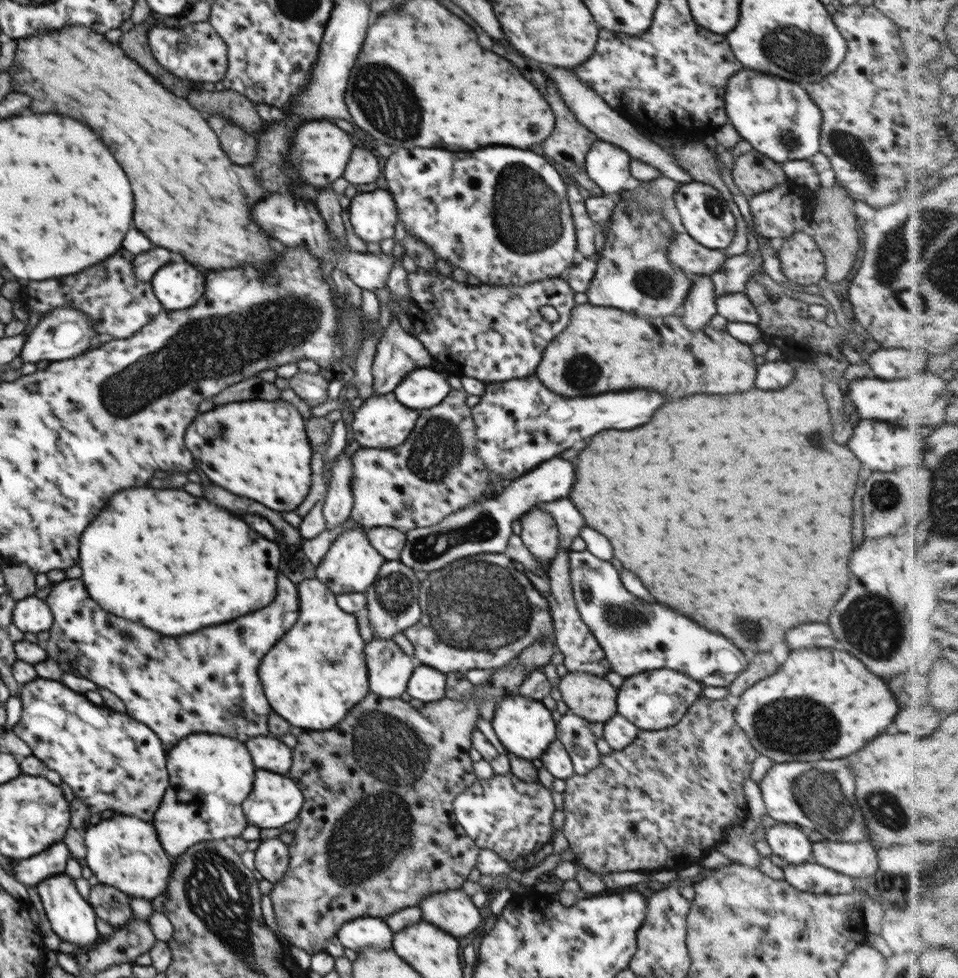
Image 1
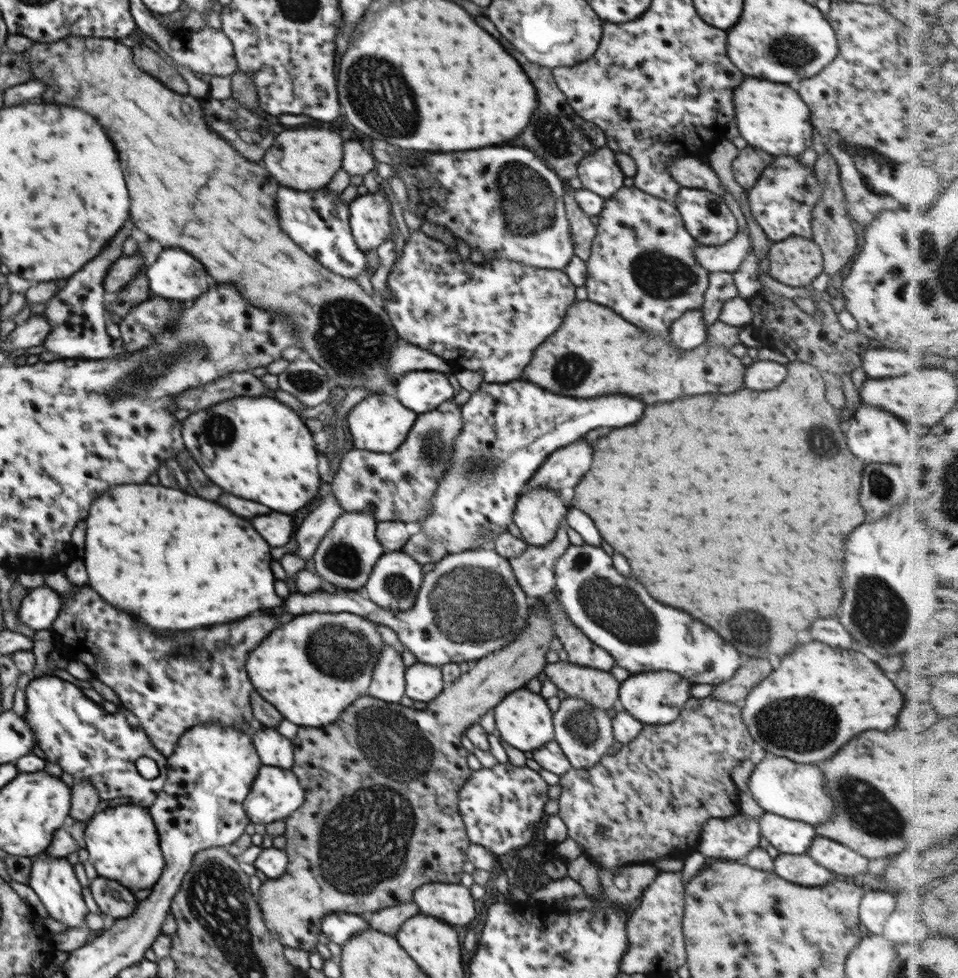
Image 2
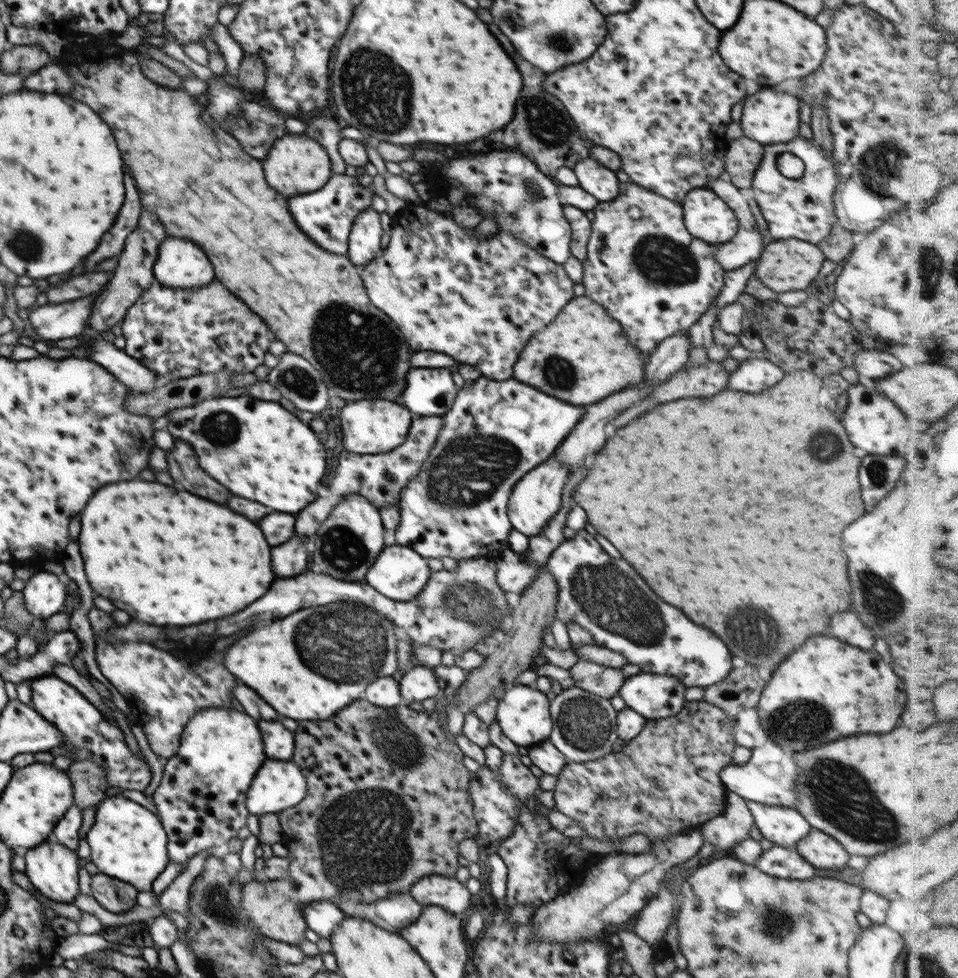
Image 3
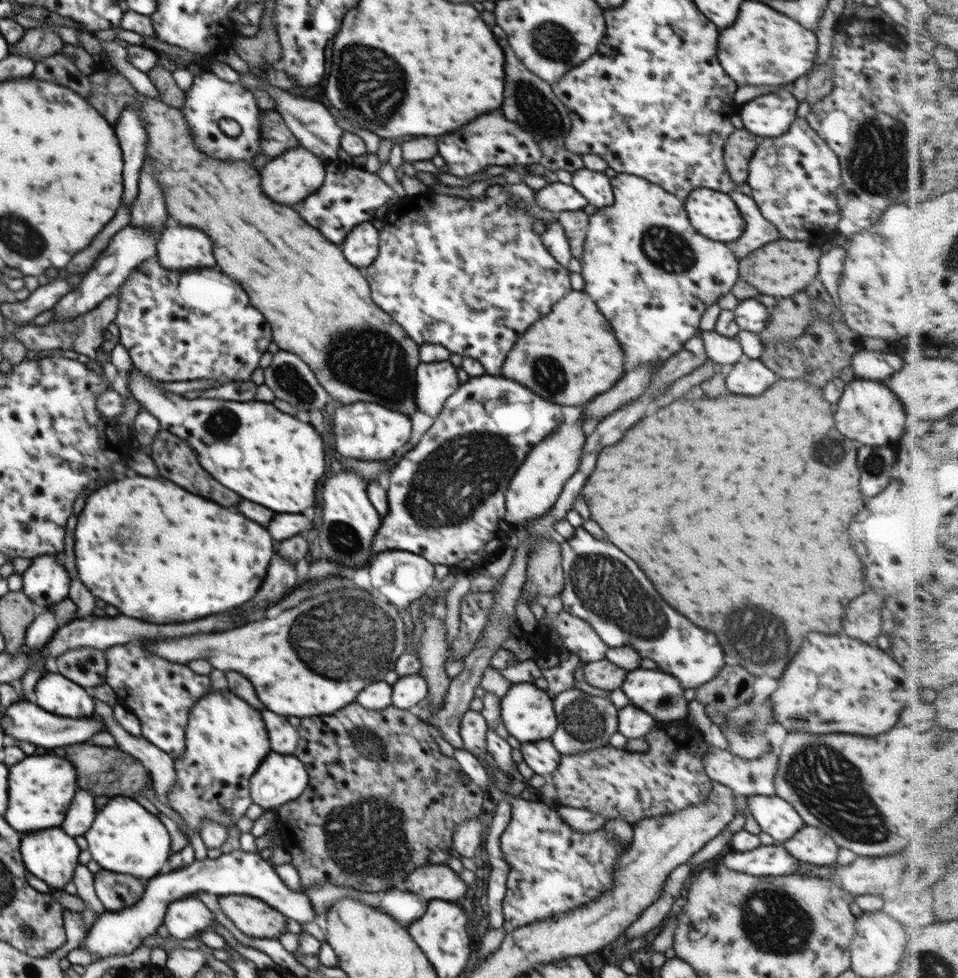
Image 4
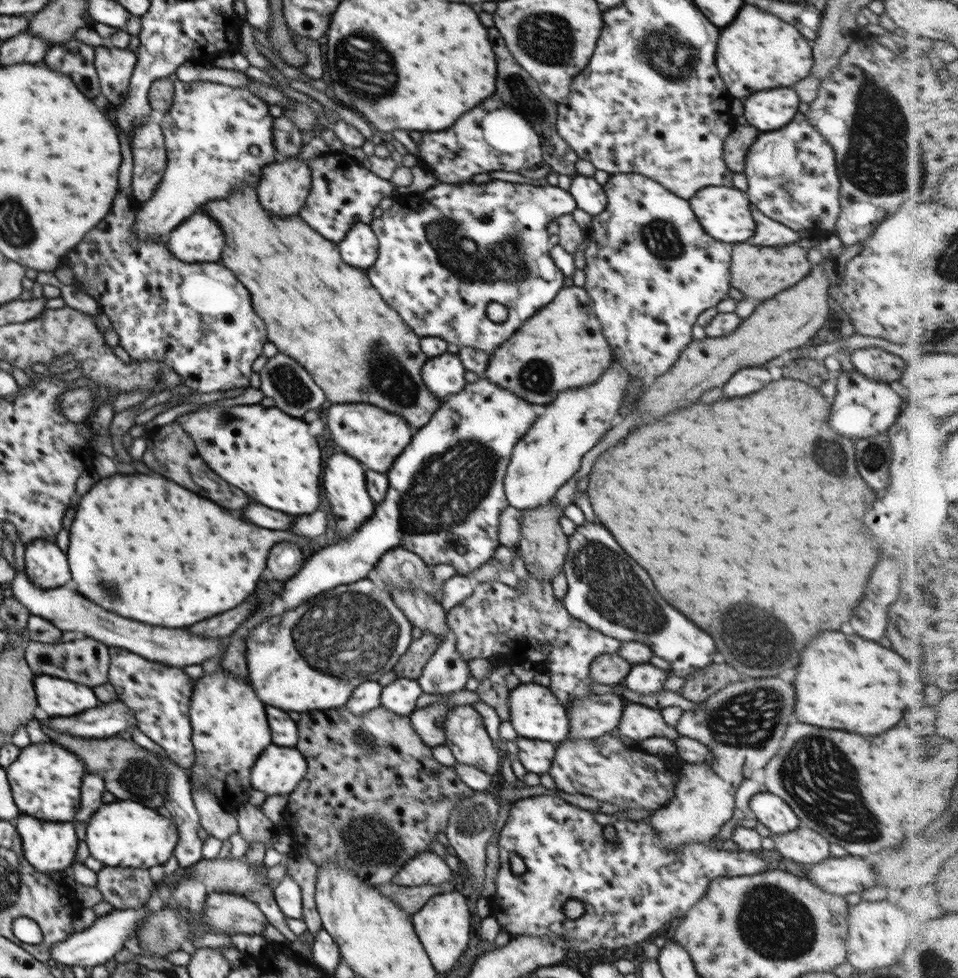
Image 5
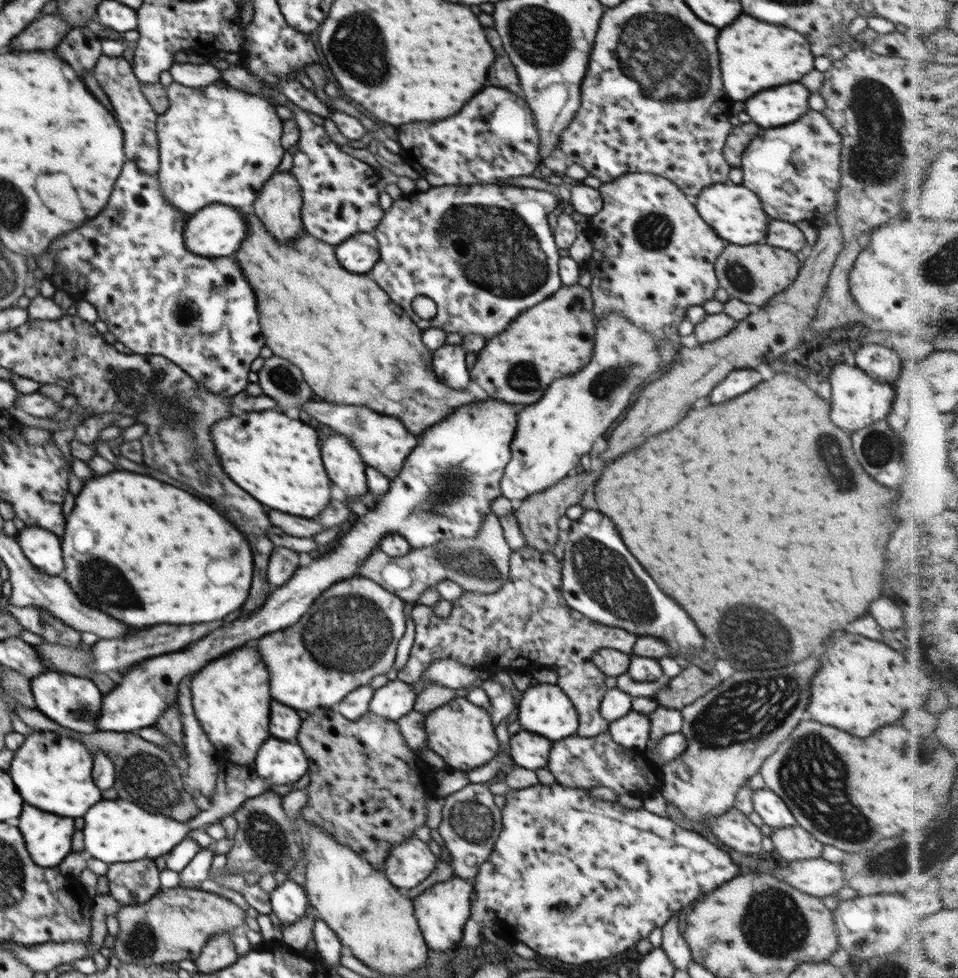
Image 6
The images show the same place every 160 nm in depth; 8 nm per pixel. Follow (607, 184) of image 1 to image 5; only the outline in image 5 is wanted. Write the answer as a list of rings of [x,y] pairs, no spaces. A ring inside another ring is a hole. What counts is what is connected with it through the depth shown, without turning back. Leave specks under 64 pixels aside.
[[[575,174],[571,180],[569,193],[574,197],[576,207],[588,212],[592,217],[607,207],[607,196],[603,186],[594,177]]]

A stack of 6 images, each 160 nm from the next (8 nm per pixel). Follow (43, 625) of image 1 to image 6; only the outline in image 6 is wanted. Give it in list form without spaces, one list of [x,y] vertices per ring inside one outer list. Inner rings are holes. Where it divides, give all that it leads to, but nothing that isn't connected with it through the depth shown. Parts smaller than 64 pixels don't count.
[[[26,527],[16,536],[24,556],[40,571],[52,577],[63,576],[65,564],[60,537],[45,528]]]

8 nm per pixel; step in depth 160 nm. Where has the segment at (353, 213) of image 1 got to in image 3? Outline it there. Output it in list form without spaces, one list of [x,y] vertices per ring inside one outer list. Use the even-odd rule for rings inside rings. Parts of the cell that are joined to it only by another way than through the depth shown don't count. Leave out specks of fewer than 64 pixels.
[[[372,209],[361,210],[354,219],[348,240],[348,254],[353,265],[361,268],[382,251],[382,225],[380,213]]]

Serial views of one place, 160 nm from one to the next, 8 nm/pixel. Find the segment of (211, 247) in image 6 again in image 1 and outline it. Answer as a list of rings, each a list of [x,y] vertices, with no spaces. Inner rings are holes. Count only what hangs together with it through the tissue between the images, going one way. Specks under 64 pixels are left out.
[[[171,261],[154,274],[150,284],[164,309],[184,310],[194,306],[202,298],[205,273],[189,261]]]

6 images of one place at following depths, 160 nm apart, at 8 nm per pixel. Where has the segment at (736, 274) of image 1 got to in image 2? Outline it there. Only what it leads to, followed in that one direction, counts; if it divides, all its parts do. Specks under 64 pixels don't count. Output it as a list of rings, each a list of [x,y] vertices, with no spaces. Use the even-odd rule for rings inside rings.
[[[712,272],[709,274],[709,285],[704,293],[701,306],[707,328],[719,319],[722,305],[731,298],[739,296],[736,283],[731,272]]]

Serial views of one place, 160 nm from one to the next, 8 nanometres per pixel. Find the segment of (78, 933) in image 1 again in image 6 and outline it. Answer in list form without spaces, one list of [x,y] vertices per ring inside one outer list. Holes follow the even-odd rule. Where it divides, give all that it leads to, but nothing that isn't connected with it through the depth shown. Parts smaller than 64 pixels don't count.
[[[24,803],[20,813],[18,826],[24,837],[24,842],[30,858],[44,868],[58,866],[72,850],[72,835],[74,834],[74,818],[58,818],[54,814],[48,814],[35,806]]]

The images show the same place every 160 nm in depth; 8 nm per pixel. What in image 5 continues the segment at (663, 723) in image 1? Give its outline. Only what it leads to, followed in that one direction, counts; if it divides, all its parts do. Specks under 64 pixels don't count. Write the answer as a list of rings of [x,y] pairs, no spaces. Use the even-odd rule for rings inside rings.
[[[649,662],[634,664],[622,683],[625,688],[630,688],[632,692],[638,694],[656,694],[664,688],[664,683],[668,680],[669,675]]]

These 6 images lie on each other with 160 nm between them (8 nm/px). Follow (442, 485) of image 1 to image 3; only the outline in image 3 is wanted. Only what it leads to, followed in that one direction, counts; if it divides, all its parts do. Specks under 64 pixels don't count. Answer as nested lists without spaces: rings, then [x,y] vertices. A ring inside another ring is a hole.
[[[443,415],[416,418],[411,422],[406,442],[396,447],[395,450],[385,454],[342,452],[338,472],[336,472],[335,478],[330,484],[330,496],[328,498],[318,498],[316,502],[306,506],[296,516],[296,534],[303,539],[313,536],[318,527],[332,513],[332,509],[349,494],[359,494],[367,498],[376,509],[398,507],[402,489],[420,473],[420,467],[428,459],[428,455],[434,448],[434,443],[436,443],[443,425]]]

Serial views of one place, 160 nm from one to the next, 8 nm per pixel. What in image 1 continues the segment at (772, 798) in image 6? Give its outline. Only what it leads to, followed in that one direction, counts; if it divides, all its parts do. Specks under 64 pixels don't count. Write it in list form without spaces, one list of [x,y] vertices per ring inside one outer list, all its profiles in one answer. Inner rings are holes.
[[[774,825],[765,832],[766,842],[776,856],[786,860],[789,864],[804,864],[811,861],[812,845],[808,836],[801,829],[790,825]]]

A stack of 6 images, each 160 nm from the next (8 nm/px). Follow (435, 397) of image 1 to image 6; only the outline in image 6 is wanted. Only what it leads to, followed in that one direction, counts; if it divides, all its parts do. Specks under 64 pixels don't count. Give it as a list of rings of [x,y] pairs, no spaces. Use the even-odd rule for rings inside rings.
[[[448,345],[433,351],[432,366],[442,384],[454,390],[462,390],[470,382],[470,373],[466,365],[466,351],[461,345]]]

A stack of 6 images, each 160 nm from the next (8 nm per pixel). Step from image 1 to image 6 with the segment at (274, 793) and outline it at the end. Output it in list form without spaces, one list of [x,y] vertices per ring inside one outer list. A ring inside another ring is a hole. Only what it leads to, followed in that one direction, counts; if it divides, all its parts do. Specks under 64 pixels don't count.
[[[272,736],[260,745],[253,770],[271,784],[292,784],[308,772],[308,759],[296,741],[284,741]]]

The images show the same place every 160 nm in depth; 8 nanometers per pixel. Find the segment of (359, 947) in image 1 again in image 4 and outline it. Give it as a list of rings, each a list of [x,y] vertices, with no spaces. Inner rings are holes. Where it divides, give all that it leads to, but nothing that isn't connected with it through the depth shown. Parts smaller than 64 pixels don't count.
[[[240,848],[228,854],[222,853],[216,859],[195,860],[184,868],[165,870],[154,878],[150,878],[145,882],[144,894],[130,908],[106,911],[97,917],[79,949],[88,950],[96,960],[130,955],[147,937],[156,935],[158,927],[163,924],[168,905],[198,890],[216,896],[247,894],[263,900],[287,918],[292,918],[298,923],[316,921],[322,924],[322,920],[319,921],[321,917],[317,918],[317,912],[313,909],[313,904],[306,892],[292,892],[280,880],[274,865],[269,860],[263,860],[258,852],[246,852]]]

